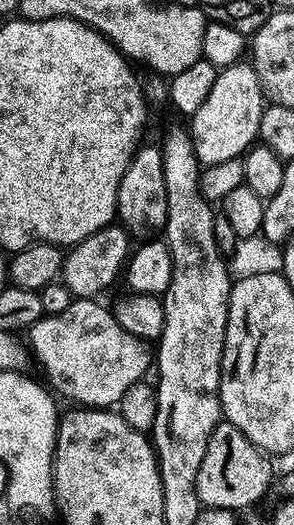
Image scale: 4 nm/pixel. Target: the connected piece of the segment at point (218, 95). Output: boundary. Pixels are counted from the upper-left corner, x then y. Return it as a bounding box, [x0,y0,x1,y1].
[190,60,266,167]

